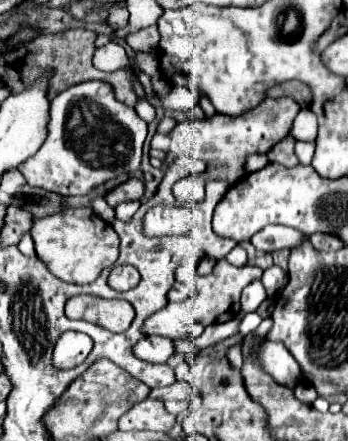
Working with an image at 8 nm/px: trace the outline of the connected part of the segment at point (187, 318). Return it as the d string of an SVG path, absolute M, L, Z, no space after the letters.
M226 259L216 261L214 269L210 275L198 275L196 277L196 291L194 295L190 295L186 301L182 303L168 303L164 309L160 309L158 313L150 315L144 325L142 325L142 333L144 335L160 335L160 337L168 337L168 339L194 339L194 325L200 323L204 327L208 325L216 325L216 323L226 323L230 319L234 319L240 311L240 293L242 289L252 283L254 279L262 277L262 269L260 267L234 267L230 265Z

